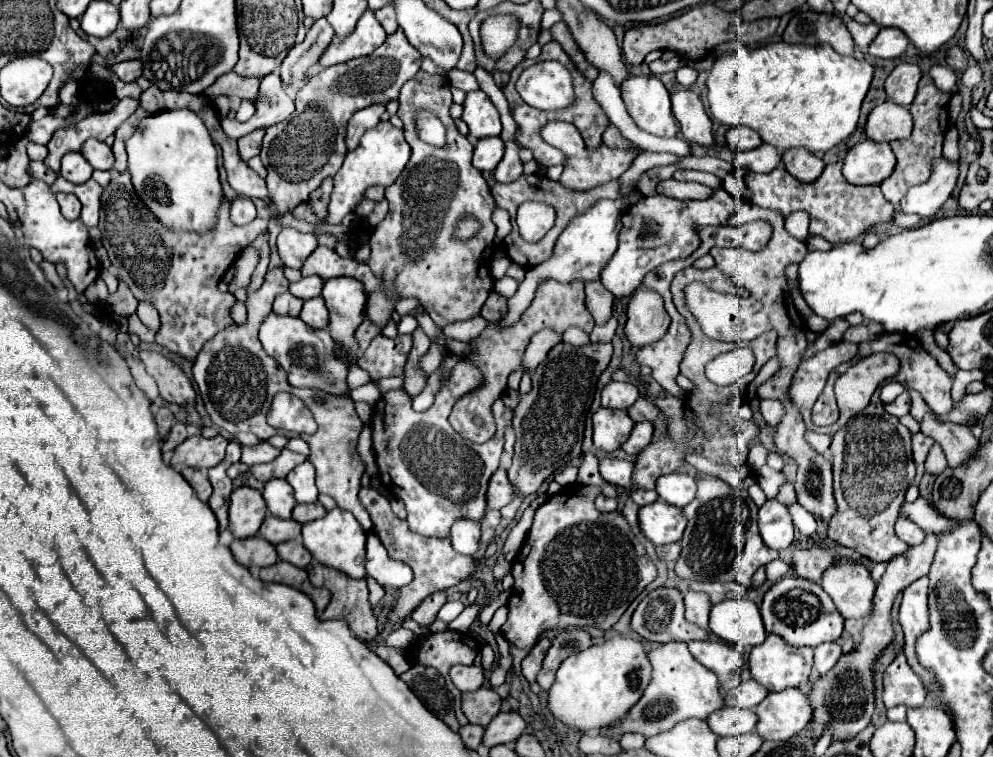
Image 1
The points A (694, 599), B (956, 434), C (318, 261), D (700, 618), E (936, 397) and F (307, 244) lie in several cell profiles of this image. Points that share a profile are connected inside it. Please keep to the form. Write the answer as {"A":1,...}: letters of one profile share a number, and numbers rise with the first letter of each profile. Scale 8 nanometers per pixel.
{"A":1,"B":2,"C":3,"D":1,"E":4,"F":5}

